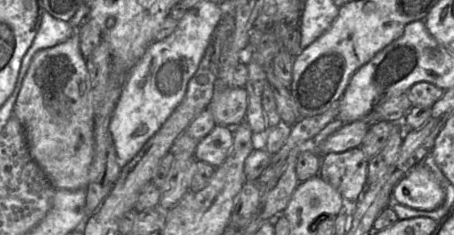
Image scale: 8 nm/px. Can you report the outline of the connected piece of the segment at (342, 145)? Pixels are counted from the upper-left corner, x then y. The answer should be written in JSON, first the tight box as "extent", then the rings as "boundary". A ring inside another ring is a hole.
{"extent":[317,120,369,155],"boundary":[[[361,120],[344,123],[343,126],[317,145],[320,155],[341,153],[352,148],[360,147],[369,126]]]}

